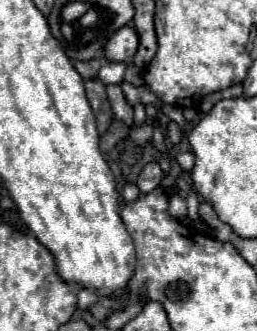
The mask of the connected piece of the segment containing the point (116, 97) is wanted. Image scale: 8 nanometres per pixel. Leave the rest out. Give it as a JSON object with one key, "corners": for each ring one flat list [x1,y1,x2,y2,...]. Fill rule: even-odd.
{"corners":[[106,85,106,93,108,93,108,99,112,103,112,111,114,111,116,119,126,123,126,125,132,125,134,109,122,91,122,85]]}

